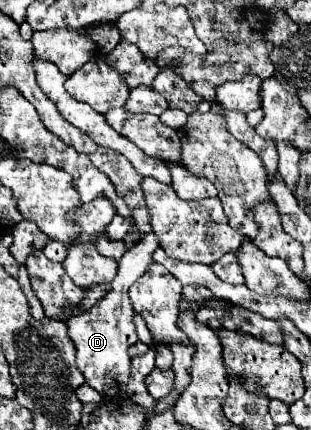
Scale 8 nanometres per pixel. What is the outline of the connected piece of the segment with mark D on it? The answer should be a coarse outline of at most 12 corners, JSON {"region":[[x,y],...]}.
{"region":[[146,233],[118,261],[108,293],[66,321],[76,367],[124,399],[138,341],[128,289],[158,249]]}

